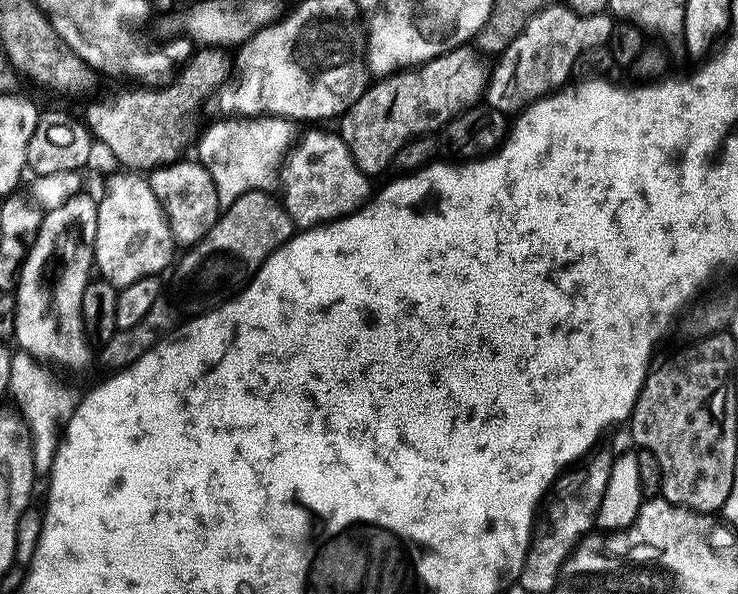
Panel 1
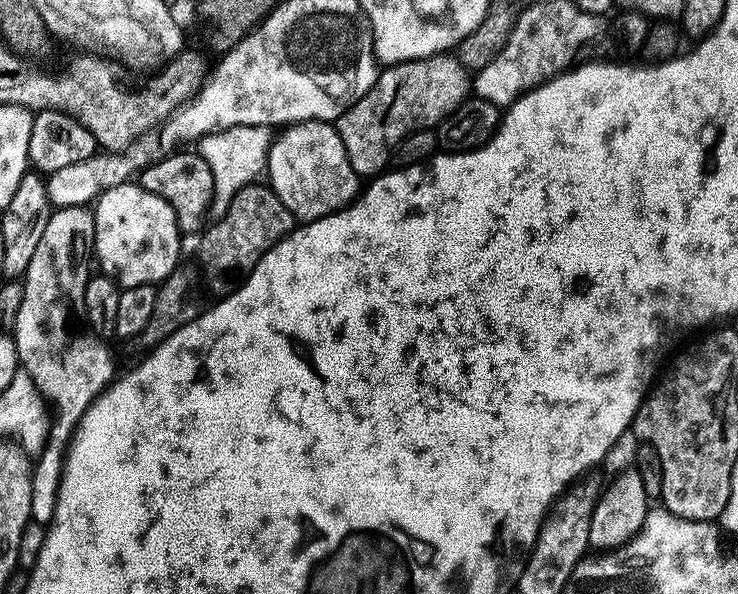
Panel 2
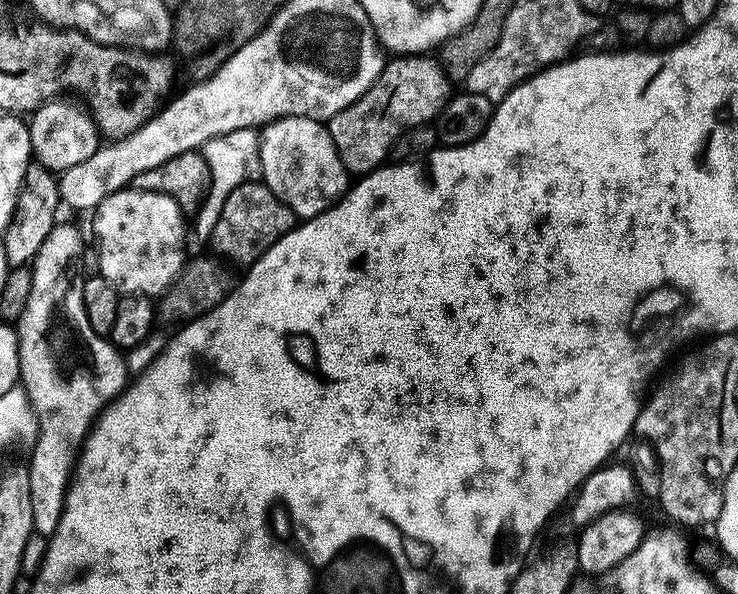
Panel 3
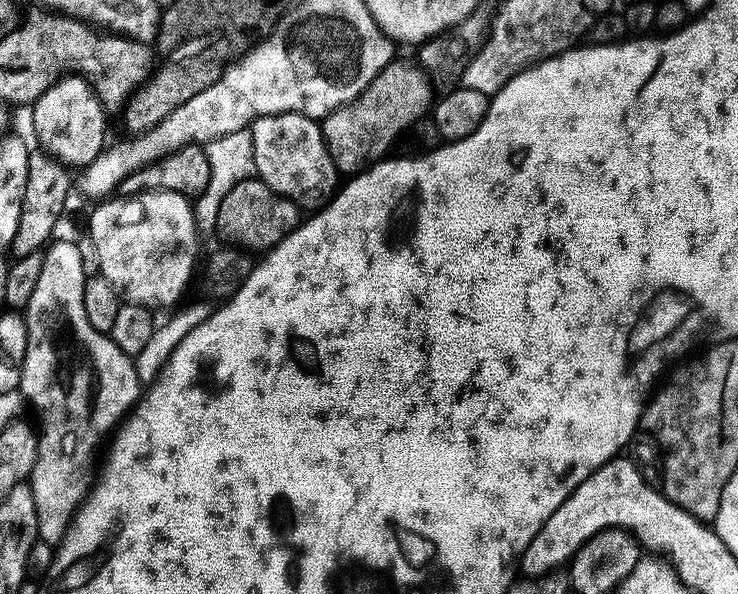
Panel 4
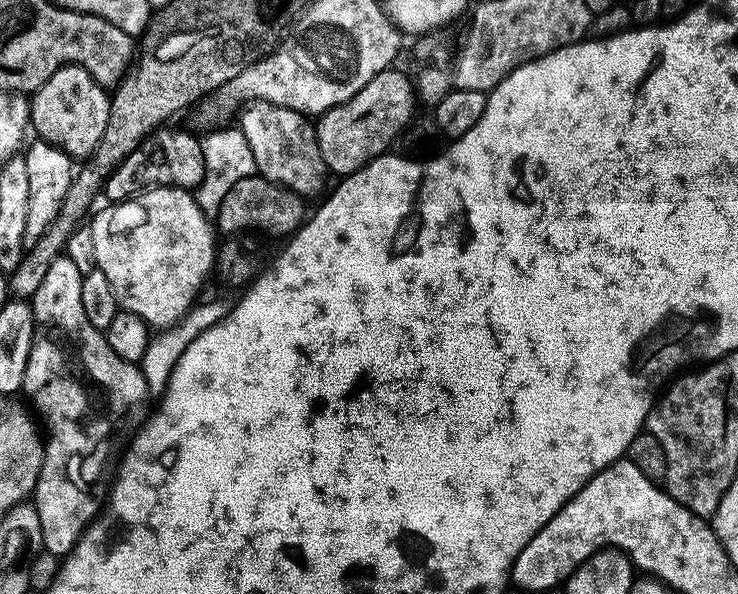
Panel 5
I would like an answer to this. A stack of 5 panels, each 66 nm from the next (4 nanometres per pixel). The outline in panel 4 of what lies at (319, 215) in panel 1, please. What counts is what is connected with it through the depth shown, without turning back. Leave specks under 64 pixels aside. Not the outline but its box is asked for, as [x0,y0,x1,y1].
[250,112,342,210]

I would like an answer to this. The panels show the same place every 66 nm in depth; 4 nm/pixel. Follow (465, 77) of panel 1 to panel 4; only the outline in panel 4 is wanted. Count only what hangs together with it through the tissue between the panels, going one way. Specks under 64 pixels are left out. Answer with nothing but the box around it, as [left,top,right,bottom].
[323,58,434,174]

